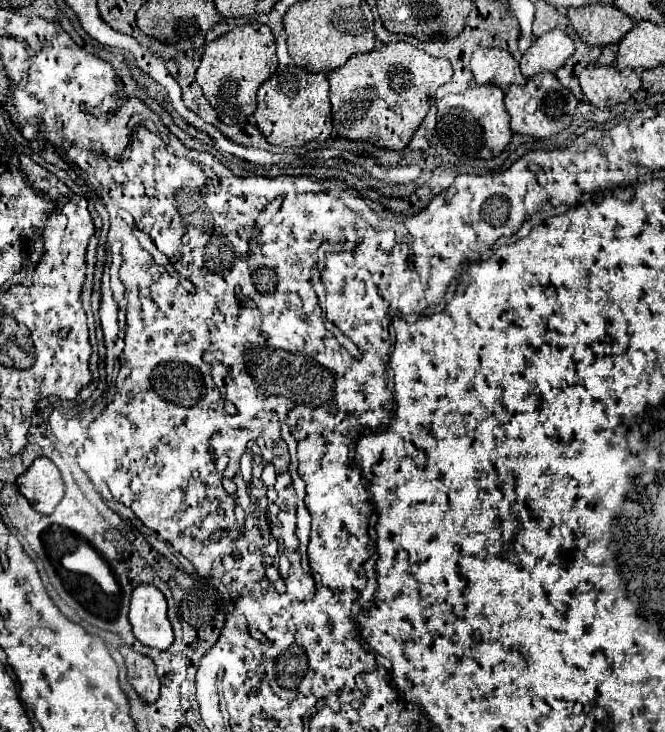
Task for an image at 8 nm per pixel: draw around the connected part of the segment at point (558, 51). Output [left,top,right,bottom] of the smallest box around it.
[521,31,573,79]

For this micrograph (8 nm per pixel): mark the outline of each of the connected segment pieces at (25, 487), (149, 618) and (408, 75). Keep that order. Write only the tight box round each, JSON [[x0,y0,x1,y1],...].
[[17,457,63,513],[129,585,173,651],[329,41,453,151]]

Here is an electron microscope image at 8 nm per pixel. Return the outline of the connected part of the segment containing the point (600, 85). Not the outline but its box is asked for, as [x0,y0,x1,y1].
[579,65,641,109]

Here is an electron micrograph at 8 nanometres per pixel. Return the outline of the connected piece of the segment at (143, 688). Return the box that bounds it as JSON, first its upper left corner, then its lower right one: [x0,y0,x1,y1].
[121,647,159,703]

